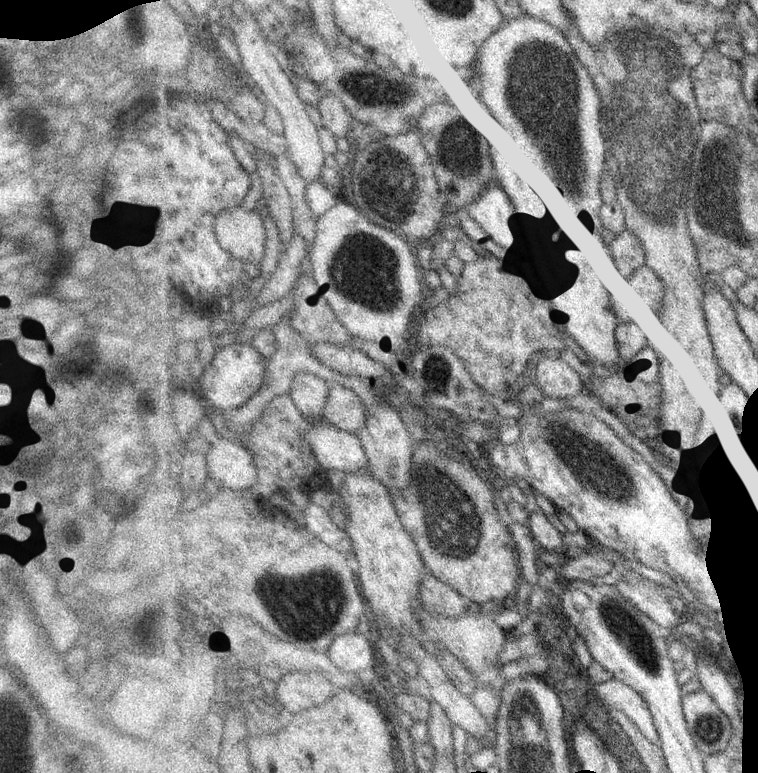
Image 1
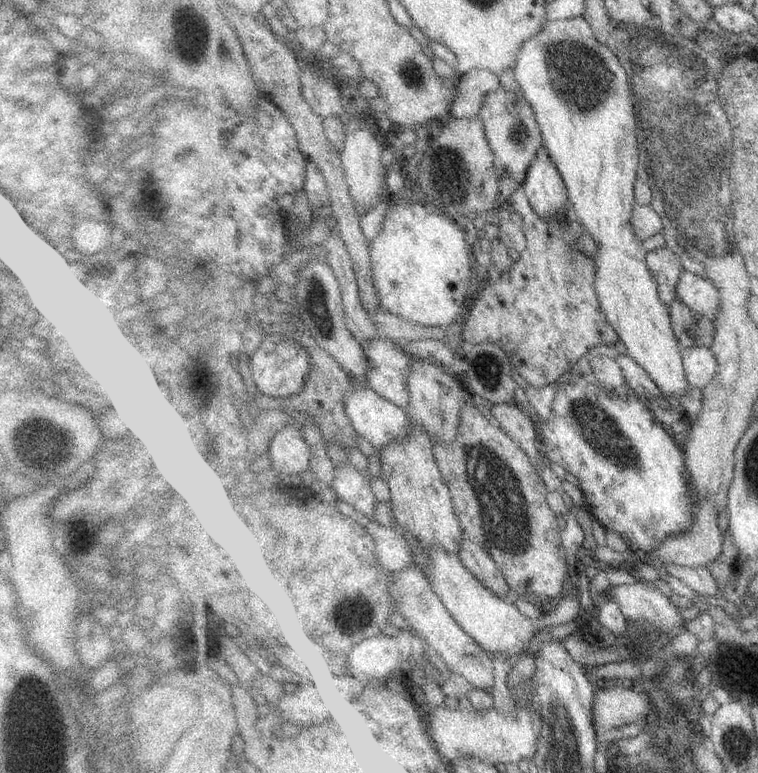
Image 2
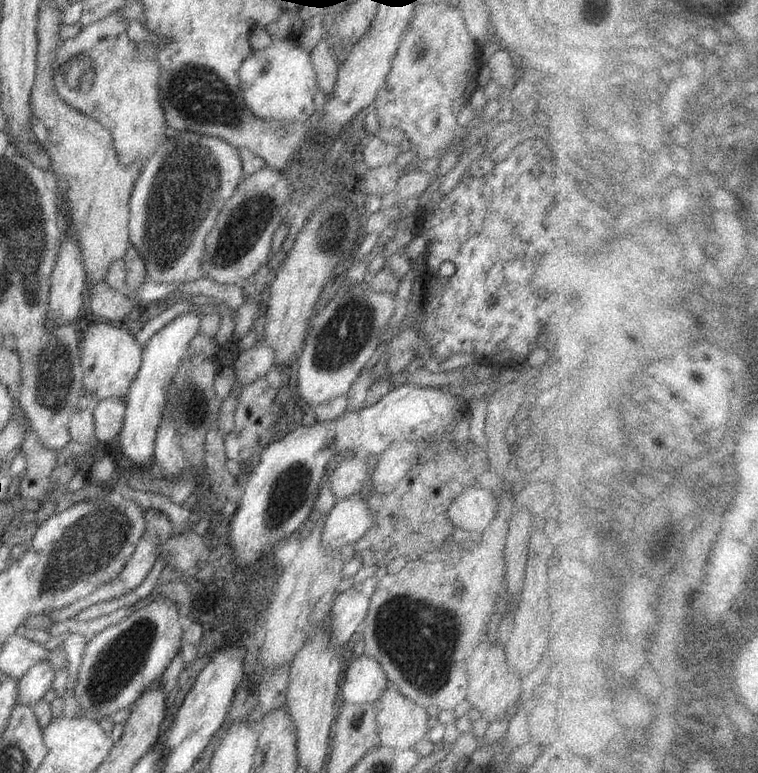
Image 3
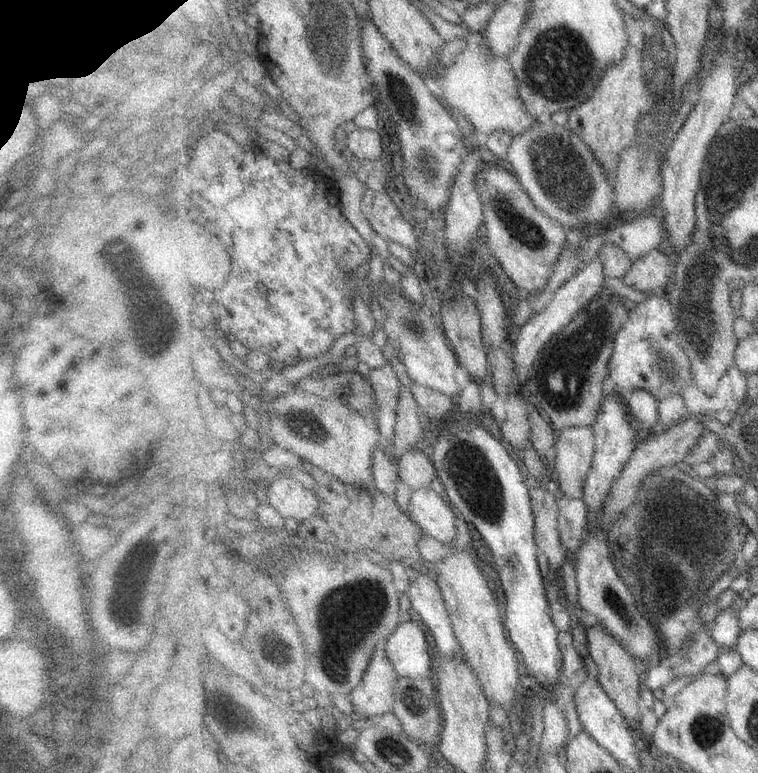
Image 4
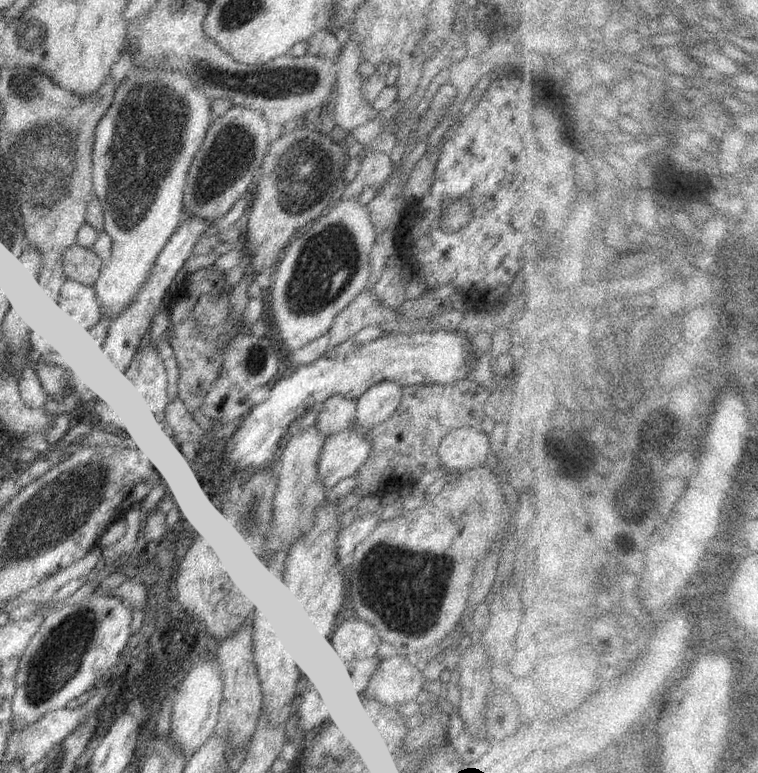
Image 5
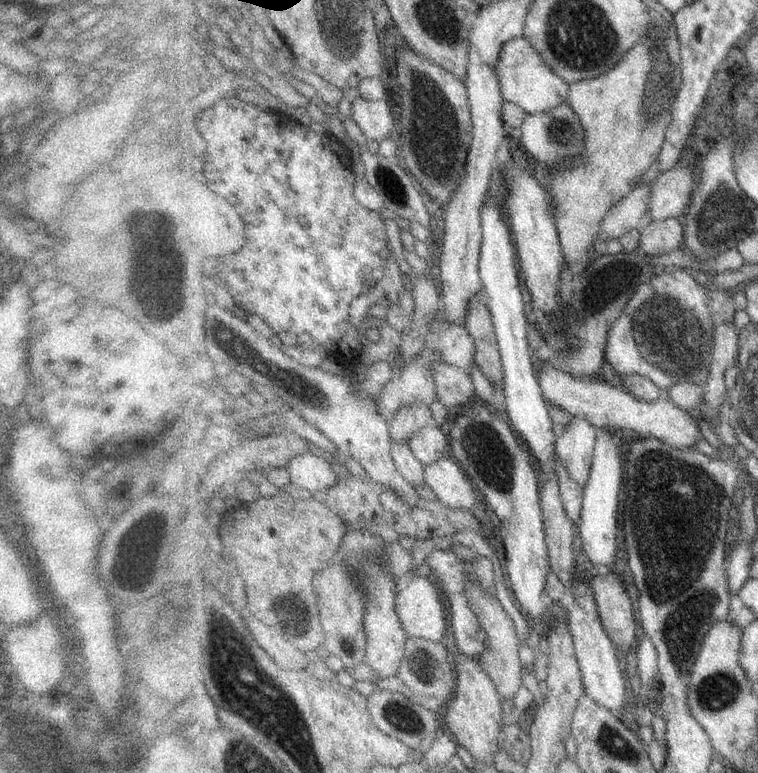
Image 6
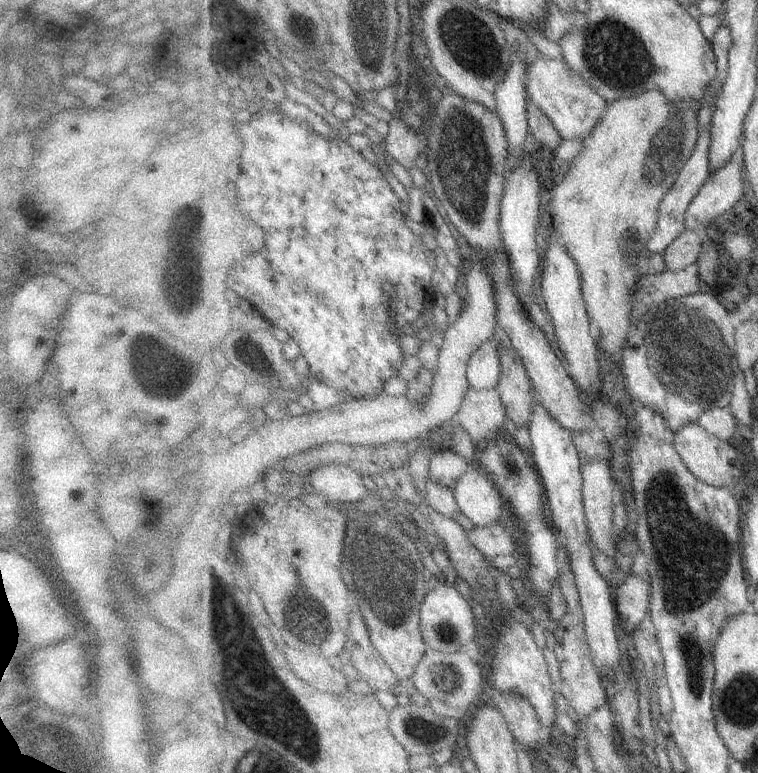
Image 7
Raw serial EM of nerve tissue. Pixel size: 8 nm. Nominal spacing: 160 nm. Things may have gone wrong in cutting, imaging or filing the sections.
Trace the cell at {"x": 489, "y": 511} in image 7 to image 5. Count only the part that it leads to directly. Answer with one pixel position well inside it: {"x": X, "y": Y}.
{"x": 342, "y": 453}

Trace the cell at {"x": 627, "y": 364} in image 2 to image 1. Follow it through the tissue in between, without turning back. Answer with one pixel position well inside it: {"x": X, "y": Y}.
{"x": 623, "y": 389}

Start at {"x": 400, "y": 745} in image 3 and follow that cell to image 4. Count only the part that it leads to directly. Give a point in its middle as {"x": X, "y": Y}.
{"x": 376, "y": 697}

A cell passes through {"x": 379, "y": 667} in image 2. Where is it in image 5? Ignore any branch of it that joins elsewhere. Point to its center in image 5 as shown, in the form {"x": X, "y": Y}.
{"x": 353, "y": 639}

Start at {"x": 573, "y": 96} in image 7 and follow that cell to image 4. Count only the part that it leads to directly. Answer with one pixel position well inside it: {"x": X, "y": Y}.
{"x": 483, "y": 87}

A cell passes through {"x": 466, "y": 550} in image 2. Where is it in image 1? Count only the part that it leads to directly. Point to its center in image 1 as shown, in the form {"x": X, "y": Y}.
{"x": 440, "y": 599}

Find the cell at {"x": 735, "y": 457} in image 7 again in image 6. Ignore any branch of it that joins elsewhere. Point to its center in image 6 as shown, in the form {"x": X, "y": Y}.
{"x": 604, "y": 406}

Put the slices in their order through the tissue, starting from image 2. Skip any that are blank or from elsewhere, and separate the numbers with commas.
2, 1, 5, 3, 4, 6, 7

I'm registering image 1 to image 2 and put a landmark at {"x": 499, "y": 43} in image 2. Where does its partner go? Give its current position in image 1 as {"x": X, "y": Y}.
{"x": 454, "y": 40}

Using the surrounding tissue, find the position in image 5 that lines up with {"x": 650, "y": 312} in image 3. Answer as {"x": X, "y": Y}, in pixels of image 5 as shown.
{"x": 620, "y": 251}

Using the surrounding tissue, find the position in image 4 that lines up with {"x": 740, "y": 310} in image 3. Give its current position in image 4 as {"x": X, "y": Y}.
{"x": 6, "y": 304}

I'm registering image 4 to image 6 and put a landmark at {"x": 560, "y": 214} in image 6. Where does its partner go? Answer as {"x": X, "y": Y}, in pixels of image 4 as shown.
{"x": 557, "y": 245}

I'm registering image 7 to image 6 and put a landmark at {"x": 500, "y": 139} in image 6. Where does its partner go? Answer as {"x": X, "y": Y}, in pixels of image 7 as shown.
{"x": 520, "y": 154}

